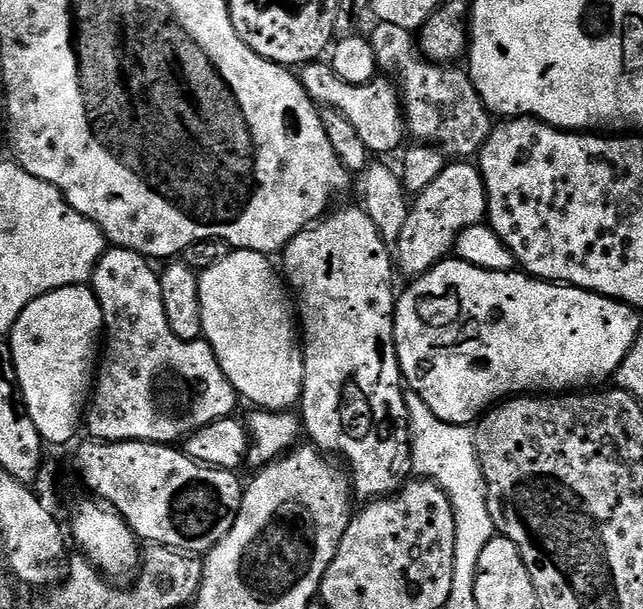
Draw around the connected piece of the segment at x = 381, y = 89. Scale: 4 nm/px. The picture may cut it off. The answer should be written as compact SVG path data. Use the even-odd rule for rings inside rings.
M313 62L299 69L300 85L317 106L337 108L354 126L354 130L366 142L369 153L392 152L406 140L406 121L402 107L402 96L397 85L383 78L372 80L369 84L347 84L334 74L331 63Z

